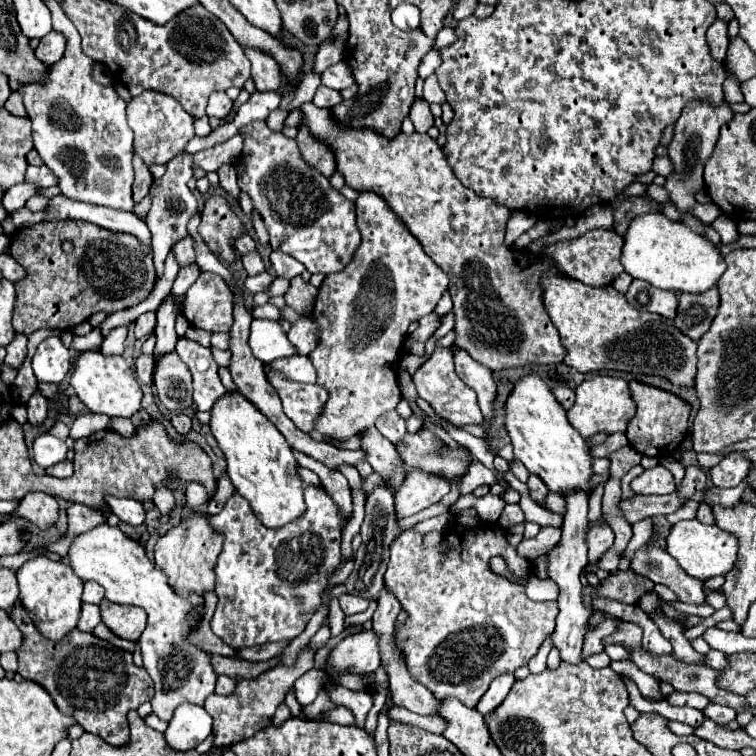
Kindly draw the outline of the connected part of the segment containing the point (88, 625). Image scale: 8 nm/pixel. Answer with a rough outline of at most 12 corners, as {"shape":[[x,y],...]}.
{"shape":[[83,603],[77,629],[91,631],[101,623],[99,605]]}

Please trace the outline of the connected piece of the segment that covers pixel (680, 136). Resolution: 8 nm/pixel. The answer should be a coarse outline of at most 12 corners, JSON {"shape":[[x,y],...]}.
{"shape":[[685,105],[675,123],[665,181],[683,223],[703,235],[693,217],[703,191],[703,167],[733,117],[729,105]]}

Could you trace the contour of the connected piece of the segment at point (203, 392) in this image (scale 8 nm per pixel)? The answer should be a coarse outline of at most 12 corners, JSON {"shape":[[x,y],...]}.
{"shape":[[179,337],[175,351],[193,375],[197,409],[225,393],[211,349]]}

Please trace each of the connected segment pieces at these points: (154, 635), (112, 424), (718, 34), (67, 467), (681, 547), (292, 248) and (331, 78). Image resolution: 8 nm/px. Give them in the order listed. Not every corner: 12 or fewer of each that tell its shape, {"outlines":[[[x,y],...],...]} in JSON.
{"outlines":[[[107,523],[73,537],[77,577],[149,619],[139,637],[153,713],[203,705],[217,675],[185,639],[203,599],[173,593]],[[113,417],[107,429],[127,437],[135,433],[131,419]],[[723,19],[707,31],[713,57],[725,59],[729,45],[727,25]],[[61,461],[45,469],[53,477],[73,475],[73,463]],[[697,519],[679,521],[667,551],[695,579],[725,575],[739,541]],[[265,121],[241,129],[239,187],[271,249],[331,275],[361,243],[355,205]],[[347,63],[337,65],[321,73],[325,87],[343,91],[351,87],[353,75]]]}

